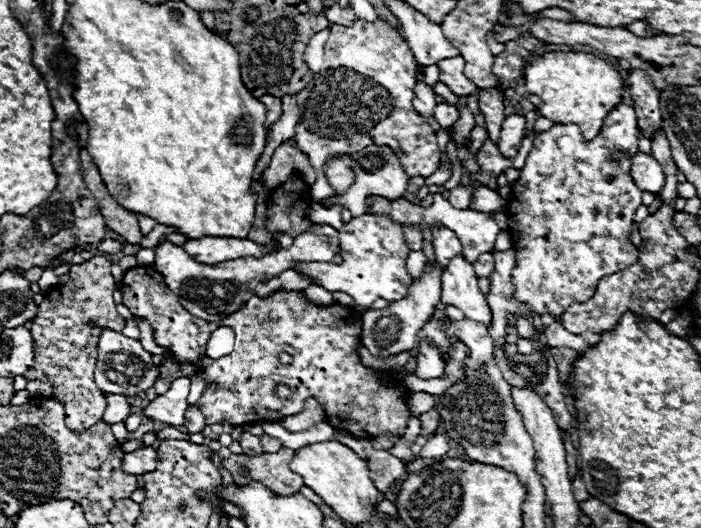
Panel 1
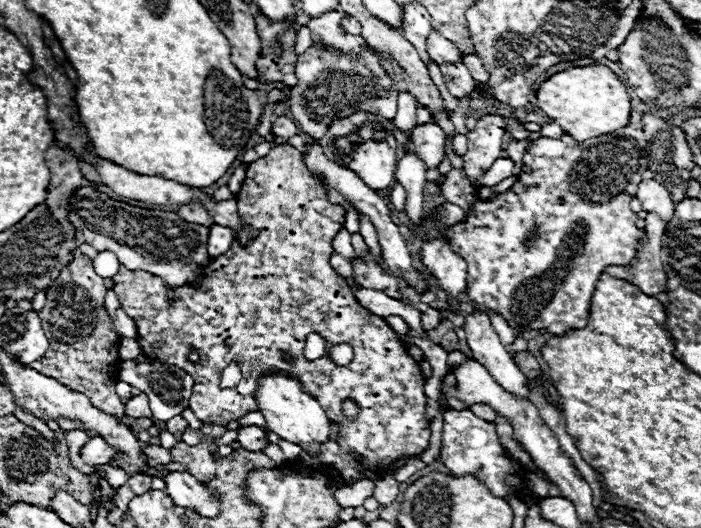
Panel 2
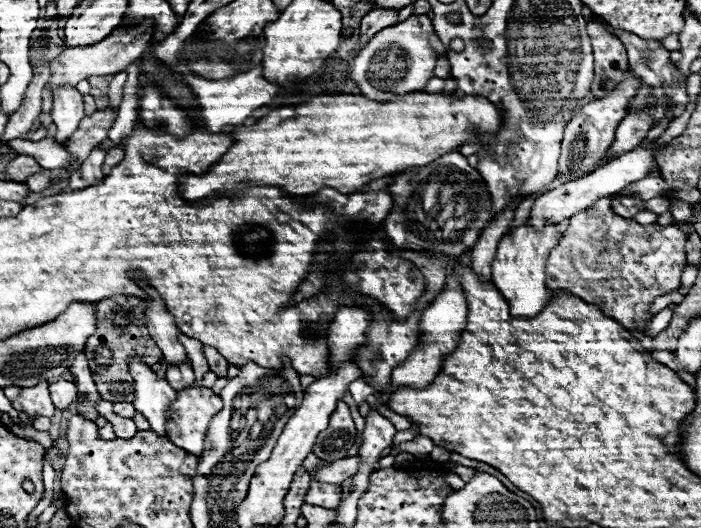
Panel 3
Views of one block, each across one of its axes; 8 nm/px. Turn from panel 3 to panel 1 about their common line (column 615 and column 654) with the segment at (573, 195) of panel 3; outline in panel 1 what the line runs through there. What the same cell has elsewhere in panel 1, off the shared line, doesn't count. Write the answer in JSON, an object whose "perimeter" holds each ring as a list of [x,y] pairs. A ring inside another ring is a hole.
{"perimeter":[[[642,152],[636,154],[632,162],[632,178],[636,180],[636,186],[640,186],[640,190],[652,194],[658,194],[664,186],[664,172],[660,164],[652,156]]]}

